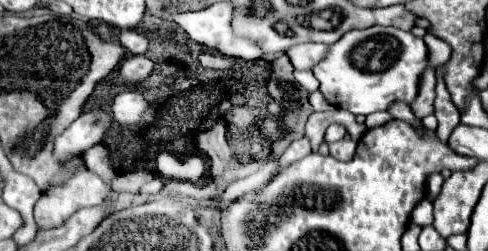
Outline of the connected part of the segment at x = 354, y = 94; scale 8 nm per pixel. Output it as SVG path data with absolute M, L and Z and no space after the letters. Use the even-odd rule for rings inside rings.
M372 26L366 30L350 30L346 32L346 36L342 36L338 42L334 42L326 56L312 68L314 76L320 82L320 92L324 94L324 98L338 108L346 108L352 114L372 114L378 110L386 110L392 102L396 100L404 100L404 102L412 102L418 94L418 80L420 74L426 68L426 44L422 42L422 38L412 36L410 32L402 32L398 28L386 28L386 26ZM374 36L388 36L390 42L398 42L398 58L392 60L392 64L388 66L388 70L382 72L362 72L358 68L352 66L350 62L350 52L364 40L374 38Z

